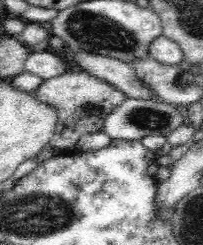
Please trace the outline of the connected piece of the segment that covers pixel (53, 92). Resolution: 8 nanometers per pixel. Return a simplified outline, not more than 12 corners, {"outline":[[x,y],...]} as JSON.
{"outline":[[75,68],[43,80],[38,101],[58,109],[56,150],[103,133],[127,99],[110,83]]}

